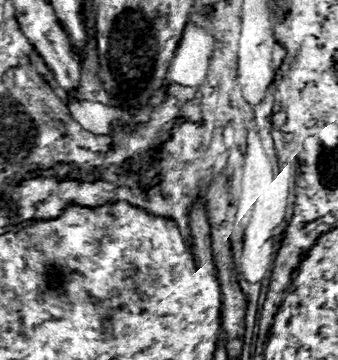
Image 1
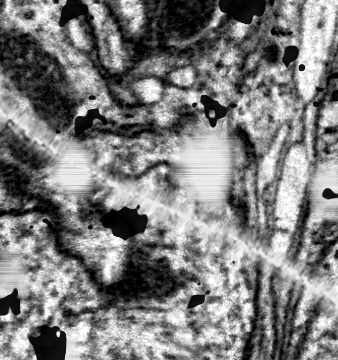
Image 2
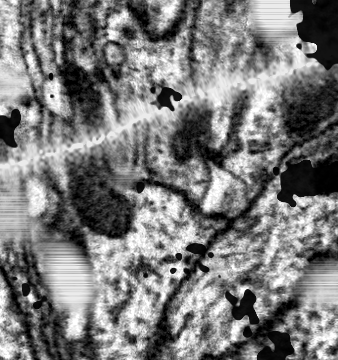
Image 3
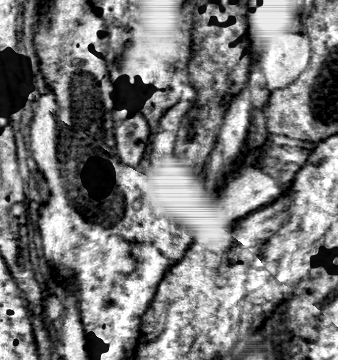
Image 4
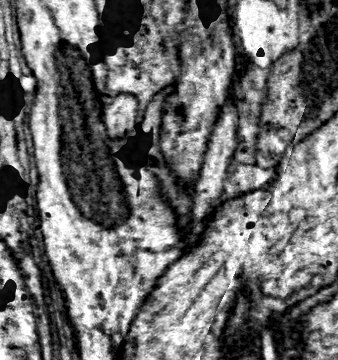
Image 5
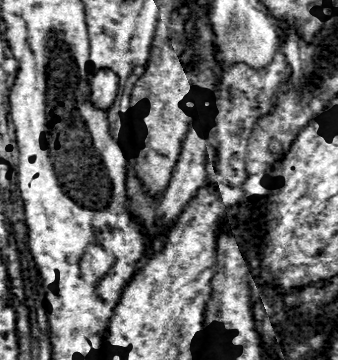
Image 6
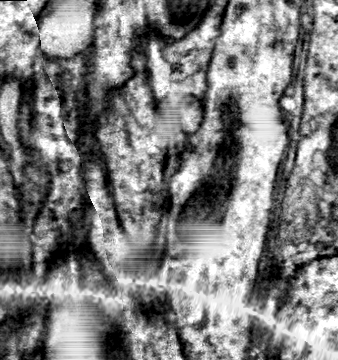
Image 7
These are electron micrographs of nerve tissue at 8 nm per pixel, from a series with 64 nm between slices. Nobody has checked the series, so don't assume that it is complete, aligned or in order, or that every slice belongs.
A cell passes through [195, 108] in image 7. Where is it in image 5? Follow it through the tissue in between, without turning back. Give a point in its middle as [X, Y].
[120, 116]

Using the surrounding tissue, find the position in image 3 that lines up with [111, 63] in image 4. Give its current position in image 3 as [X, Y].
[104, 53]

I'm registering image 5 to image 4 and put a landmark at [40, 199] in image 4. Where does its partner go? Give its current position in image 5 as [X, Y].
[42, 190]

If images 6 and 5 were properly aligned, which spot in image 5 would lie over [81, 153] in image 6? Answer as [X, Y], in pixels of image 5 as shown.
[98, 167]

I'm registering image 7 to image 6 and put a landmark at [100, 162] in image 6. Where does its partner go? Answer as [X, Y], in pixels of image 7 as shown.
[188, 198]

